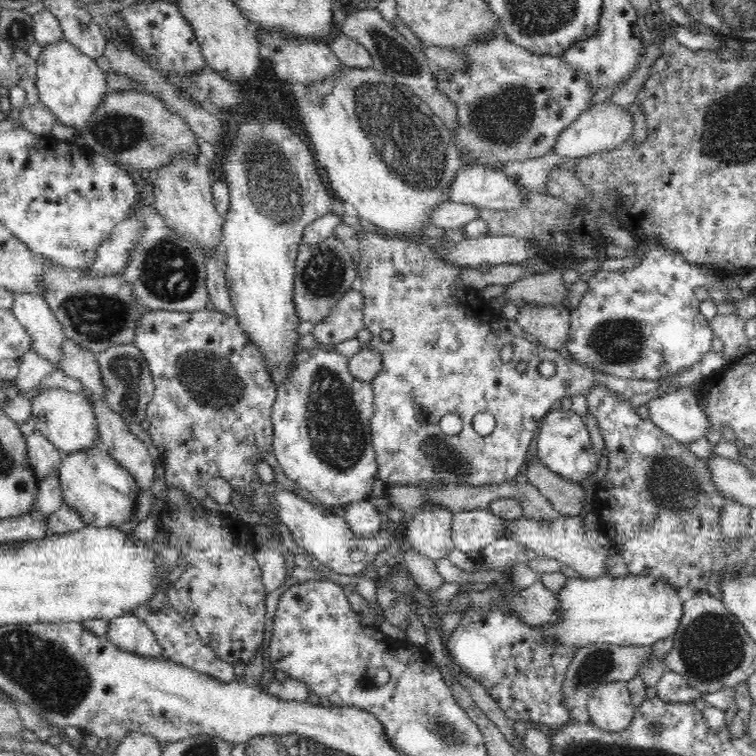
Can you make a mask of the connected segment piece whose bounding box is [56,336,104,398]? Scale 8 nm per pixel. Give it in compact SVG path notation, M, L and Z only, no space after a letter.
M64 336L62 348L60 348L60 360L56 367L64 375L79 380L83 387L96 398L104 394L96 353L78 346L71 338Z

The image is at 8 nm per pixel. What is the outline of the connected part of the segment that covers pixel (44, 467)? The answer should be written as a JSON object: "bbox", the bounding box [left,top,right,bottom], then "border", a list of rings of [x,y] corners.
{"bbox":[26,430,61,484],"border":[[[36,430],[27,437],[26,444],[28,463],[36,477],[36,483],[39,484],[45,478],[56,475],[61,460],[61,451]]]}

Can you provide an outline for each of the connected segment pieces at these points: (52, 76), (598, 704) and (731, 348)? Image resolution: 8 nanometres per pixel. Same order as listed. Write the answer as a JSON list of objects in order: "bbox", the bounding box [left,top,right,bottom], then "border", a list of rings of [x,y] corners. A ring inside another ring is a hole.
[{"bbox":[36,38,107,129],"border":[[[64,38],[48,42],[36,60],[37,90],[39,91],[40,101],[56,116],[59,123],[76,127],[76,129],[84,129],[87,126],[90,116],[107,94],[106,76],[107,73],[96,65],[95,59],[82,54],[77,46]]]},{"bbox":[586,680,635,732],"border":[[[623,680],[601,683],[586,704],[592,724],[608,732],[620,732],[634,718],[635,707]]]},{"bbox":[708,314,747,354],"border":[[[716,314],[711,320],[708,320],[708,323],[710,323],[712,334],[724,342],[727,353],[734,354],[738,347],[747,340],[744,333],[746,321],[737,314]]]}]

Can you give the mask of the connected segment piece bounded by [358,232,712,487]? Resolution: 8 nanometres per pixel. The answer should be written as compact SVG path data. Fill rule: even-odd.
M367 232L366 235L359 237L358 240L359 246L361 247L361 273L359 273L359 276L362 280L361 293L363 294L363 324L364 328L368 328L370 334L372 334L370 342L367 342L367 345L371 345L372 348L380 350L379 354L382 355L382 371L380 371L378 376L375 376L372 380L375 413L373 419L371 420L371 435L373 447L375 448L377 456L379 468L378 477L384 483L390 483L392 486L418 485L428 482L428 480L429 482L444 480L451 485L460 484L474 487L488 484L500 484L501 482L504 482L504 480L522 475L522 470L527 462L527 458L534 451L534 441L536 440L539 428L542 426L544 417L553 409L558 407L559 401L562 400L562 398L571 398L571 396L578 395L585 397L592 388L604 387L606 388L606 391L610 391L610 395L614 395L614 397L618 397L618 399L630 400L630 398L632 398L635 394L648 394L650 392L654 392L654 390L657 390L662 386L665 386L668 390L672 387L674 387L674 390L678 390L680 388L688 389L696 384L696 382L702 381L705 376L712 374L712 372L710 372L710 352L707 352L704 356L702 356L701 360L698 363L695 363L690 371L681 372L669 379L625 379L604 374L602 371L591 371L584 366L580 366L577 362L574 362L564 351L544 349L532 342L529 342L527 339L516 337L514 334L511 334L508 331L508 328L500 323L501 313L492 309L489 301L483 301L478 295L477 289L467 287L462 284L460 277L458 277L460 268L456 267L456 265L448 265L448 263L440 261L440 259L434 255L434 251L430 251L428 242L417 244L410 243L408 241L405 242L402 241L402 239L392 240L382 236L376 236L376 234L372 234L372 232ZM384 330L389 330L392 333L391 339L387 342L382 340L381 334ZM506 344L511 345L513 356L509 362L502 362L500 352L502 352L502 348L504 348ZM522 360L524 360L524 362L528 362L528 371L525 374L520 375L516 372L516 365ZM544 360L552 361L556 363L556 367L558 367L555 376L552 378L542 377L538 371L539 364ZM486 411L494 415L496 425L495 429L487 437L483 437L474 431L474 427L472 427L472 418L474 418L478 412ZM452 412L455 412L461 418L462 429L456 435L444 434L444 432L440 429L440 418Z

